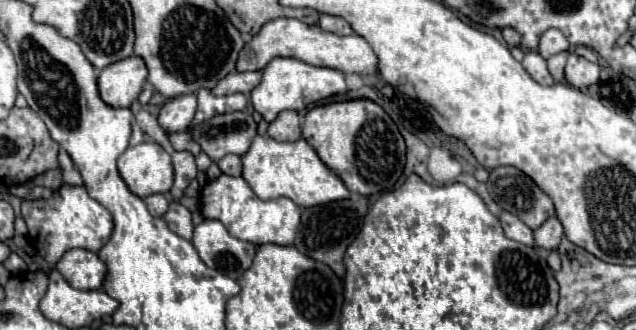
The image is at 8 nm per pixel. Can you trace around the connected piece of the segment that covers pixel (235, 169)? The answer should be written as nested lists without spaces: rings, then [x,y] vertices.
[[[235,154],[223,156],[223,160],[217,160],[217,166],[223,170],[223,174],[241,176],[241,158],[235,156]]]

